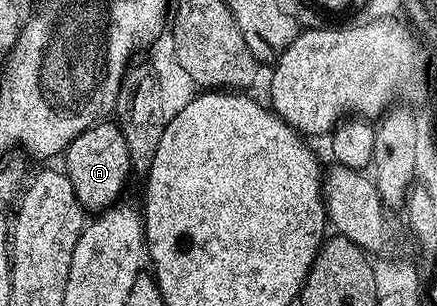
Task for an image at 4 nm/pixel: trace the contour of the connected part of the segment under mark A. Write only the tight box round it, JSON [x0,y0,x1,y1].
[64,123,132,211]

